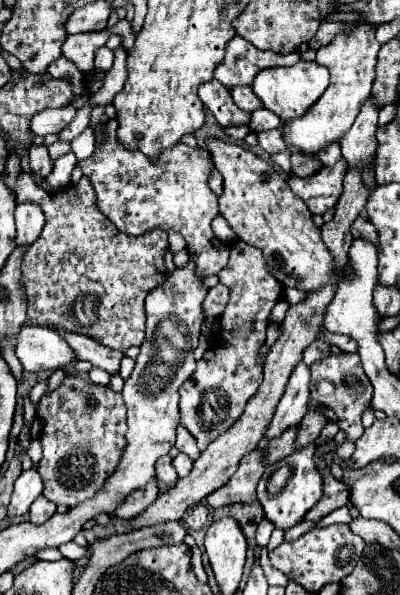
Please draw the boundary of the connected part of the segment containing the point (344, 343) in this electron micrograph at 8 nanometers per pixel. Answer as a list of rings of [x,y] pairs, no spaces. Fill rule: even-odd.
[[[321,329],[318,338],[330,343],[331,345],[339,347],[343,352],[357,352],[357,342],[347,335],[334,334],[330,333],[326,329]]]

